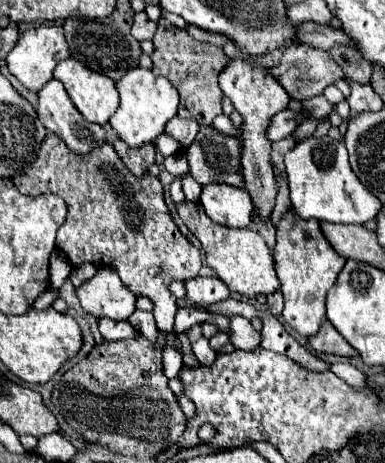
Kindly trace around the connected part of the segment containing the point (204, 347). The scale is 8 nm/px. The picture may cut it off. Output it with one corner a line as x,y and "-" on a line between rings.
199,338
199,340
193,344
193,354
197,356
197,360
199,360
201,364
209,364
209,362
213,362
213,358
217,356
217,352
211,350
207,338

